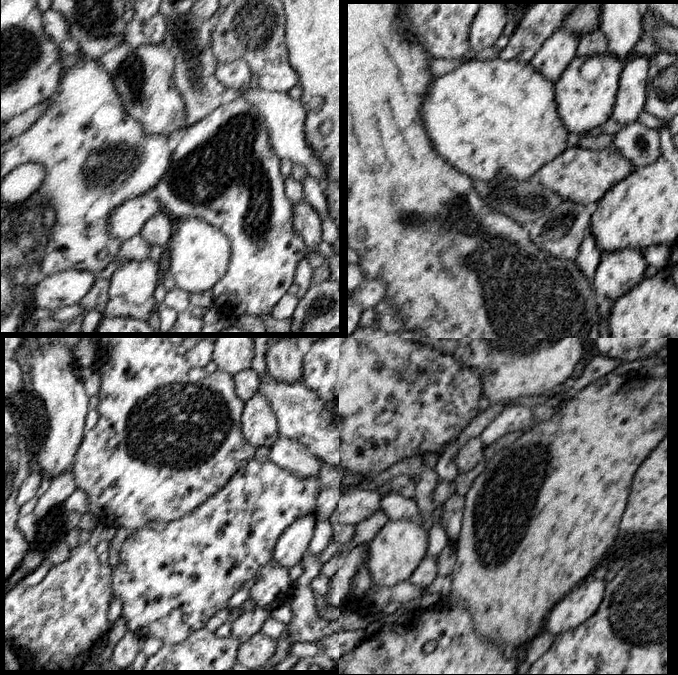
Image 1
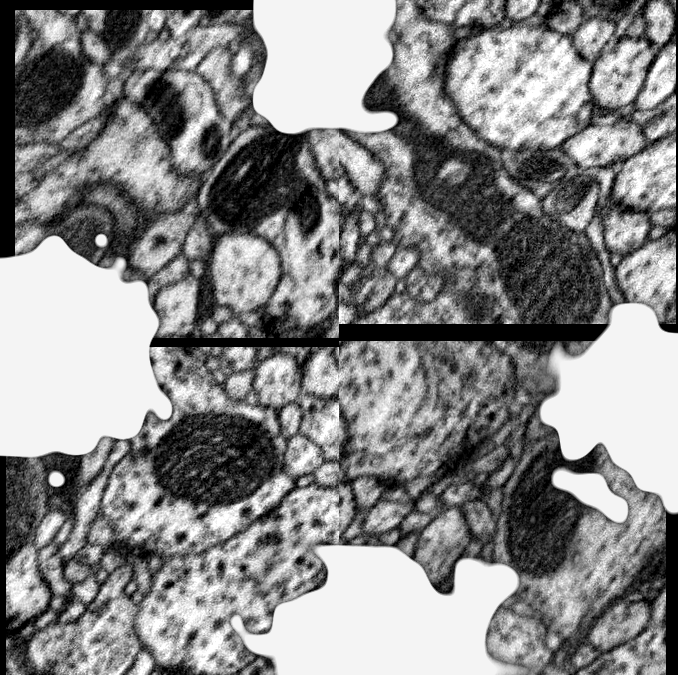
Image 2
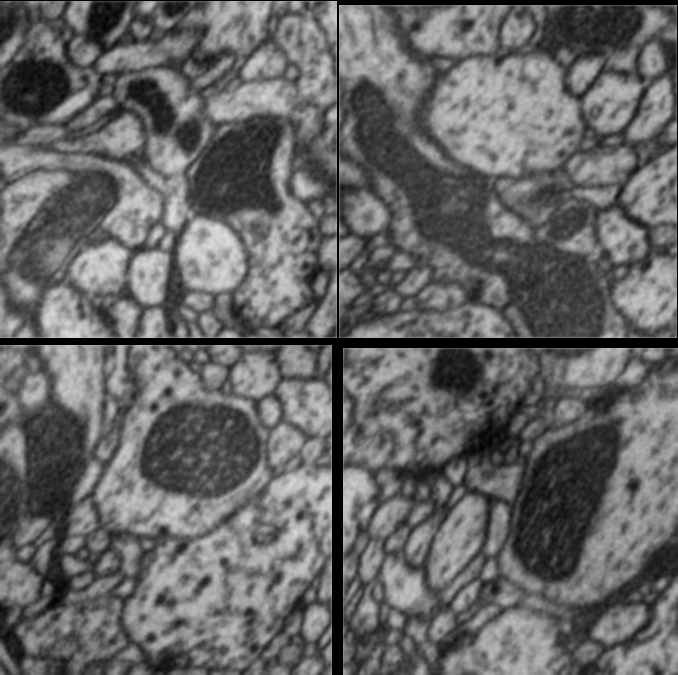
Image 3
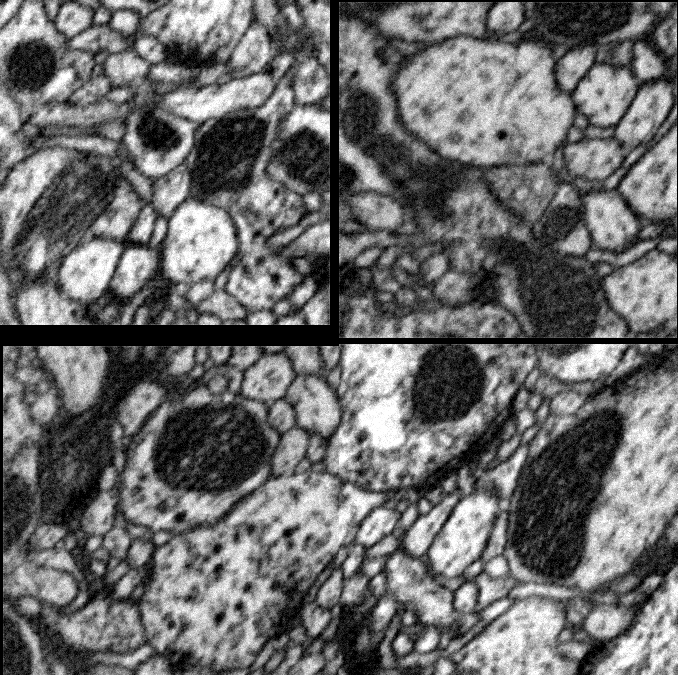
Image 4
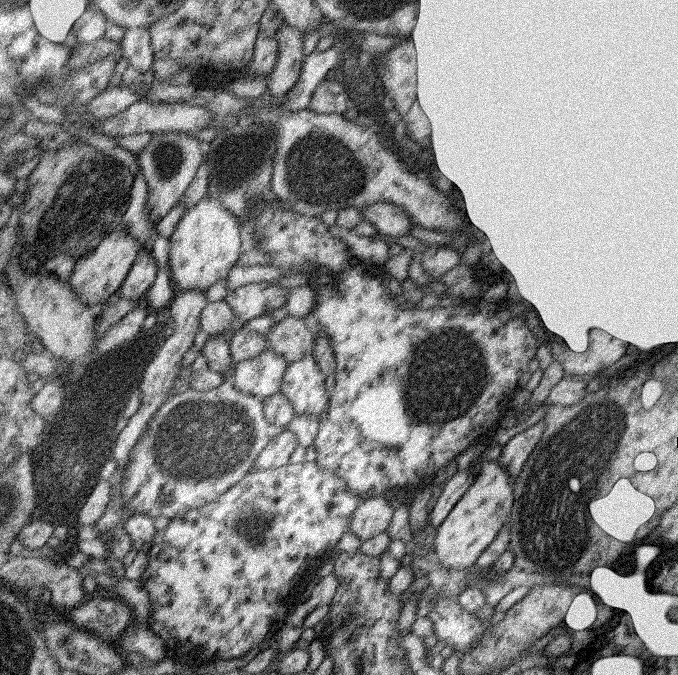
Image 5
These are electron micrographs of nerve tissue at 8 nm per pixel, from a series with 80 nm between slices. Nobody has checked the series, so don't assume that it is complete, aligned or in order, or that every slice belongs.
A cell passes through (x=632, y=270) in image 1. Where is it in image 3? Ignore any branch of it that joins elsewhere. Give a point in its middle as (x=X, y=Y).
(x=624, y=241)

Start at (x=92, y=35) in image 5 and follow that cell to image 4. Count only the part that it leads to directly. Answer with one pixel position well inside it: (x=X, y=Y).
(x=74, y=18)

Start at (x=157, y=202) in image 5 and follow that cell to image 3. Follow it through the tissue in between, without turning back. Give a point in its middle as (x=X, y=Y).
(x=180, y=132)

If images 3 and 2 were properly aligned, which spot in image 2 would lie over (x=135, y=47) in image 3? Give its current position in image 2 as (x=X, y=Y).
(x=147, y=47)

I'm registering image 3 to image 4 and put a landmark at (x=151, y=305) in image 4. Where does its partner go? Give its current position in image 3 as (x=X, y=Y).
(x=159, y=305)

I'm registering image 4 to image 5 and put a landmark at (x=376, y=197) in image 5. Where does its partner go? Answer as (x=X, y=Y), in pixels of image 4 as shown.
(x=374, y=198)

